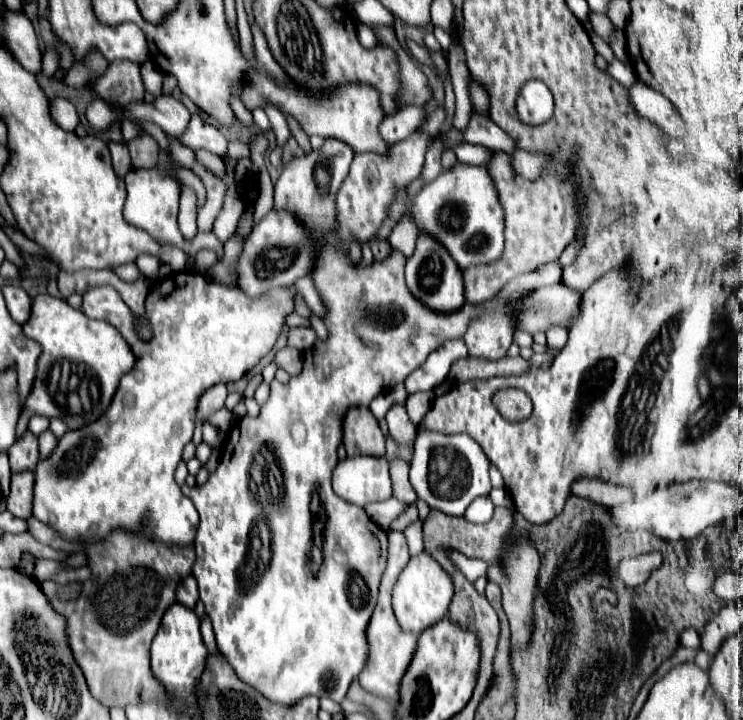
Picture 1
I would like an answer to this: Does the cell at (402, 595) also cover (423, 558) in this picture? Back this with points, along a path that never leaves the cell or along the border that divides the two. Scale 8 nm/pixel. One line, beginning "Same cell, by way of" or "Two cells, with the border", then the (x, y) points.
Same cell, by way of (417, 577)

